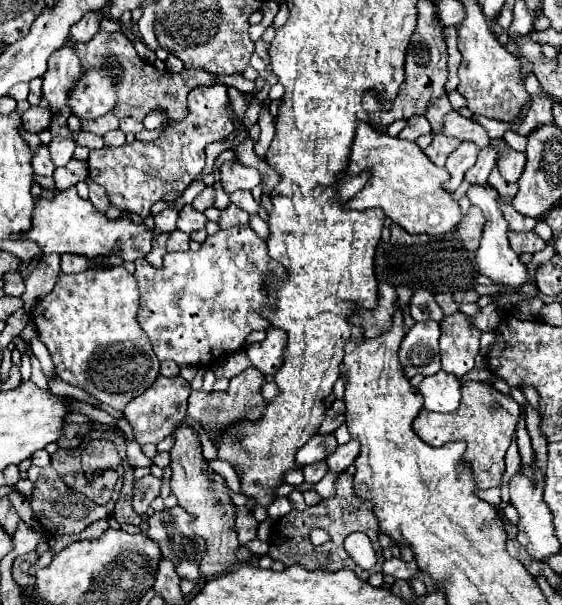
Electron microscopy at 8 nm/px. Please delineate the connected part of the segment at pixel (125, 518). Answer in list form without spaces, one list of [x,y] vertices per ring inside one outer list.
[[[129,466],[129,472],[127,472],[127,482],[123,484],[123,492],[117,500],[117,508],[115,508],[115,518],[119,522],[127,522],[127,524],[139,524],[141,522],[141,516],[133,510],[131,506],[131,500],[133,500],[133,468]]]

